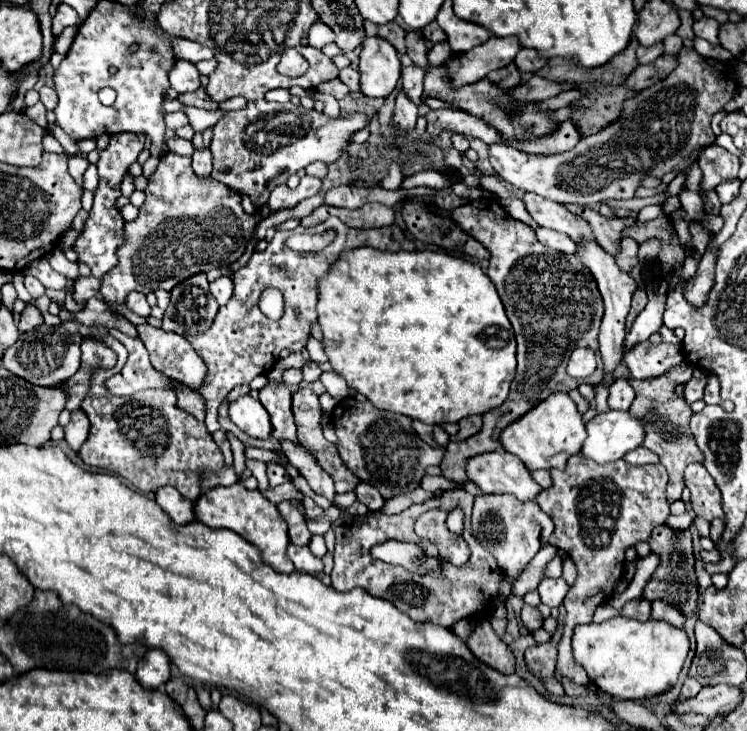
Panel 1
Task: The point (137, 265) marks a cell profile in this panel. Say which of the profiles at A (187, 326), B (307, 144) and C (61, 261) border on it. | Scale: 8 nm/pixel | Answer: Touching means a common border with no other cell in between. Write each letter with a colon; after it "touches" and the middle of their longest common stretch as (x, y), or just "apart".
A: touches (187, 278)
B: touches (225, 185)
C: apart

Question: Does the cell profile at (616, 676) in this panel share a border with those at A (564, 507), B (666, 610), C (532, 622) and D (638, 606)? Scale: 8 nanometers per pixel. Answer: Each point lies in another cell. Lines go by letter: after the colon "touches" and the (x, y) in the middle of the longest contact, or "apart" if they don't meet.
A: touches (573, 652)
B: touches (667, 621)
C: apart
D: touches (634, 619)

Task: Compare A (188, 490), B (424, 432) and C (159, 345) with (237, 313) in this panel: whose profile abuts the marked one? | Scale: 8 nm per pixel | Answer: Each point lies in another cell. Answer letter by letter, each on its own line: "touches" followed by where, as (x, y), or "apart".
A: touches (206, 428)
B: apart
C: touches (201, 357)

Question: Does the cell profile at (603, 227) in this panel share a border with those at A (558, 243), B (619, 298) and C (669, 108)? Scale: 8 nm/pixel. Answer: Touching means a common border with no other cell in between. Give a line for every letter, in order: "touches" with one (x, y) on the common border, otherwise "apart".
A: apart
B: touches (602, 247)
C: touches (579, 204)

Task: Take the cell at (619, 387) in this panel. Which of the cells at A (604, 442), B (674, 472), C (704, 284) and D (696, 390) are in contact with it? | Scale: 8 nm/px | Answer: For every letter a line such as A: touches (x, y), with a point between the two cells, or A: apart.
A: touches (619, 410)
B: touches (634, 393)
C: apart
D: apart

